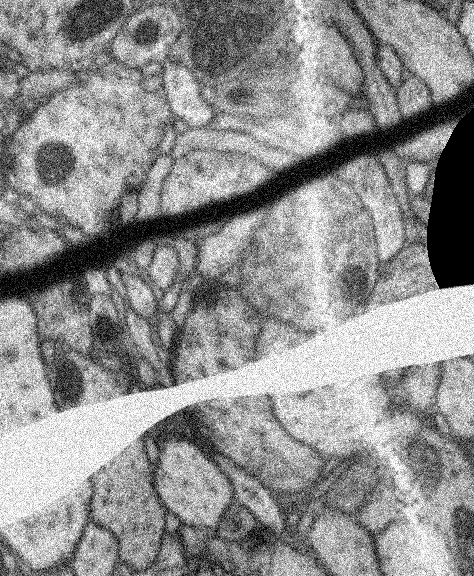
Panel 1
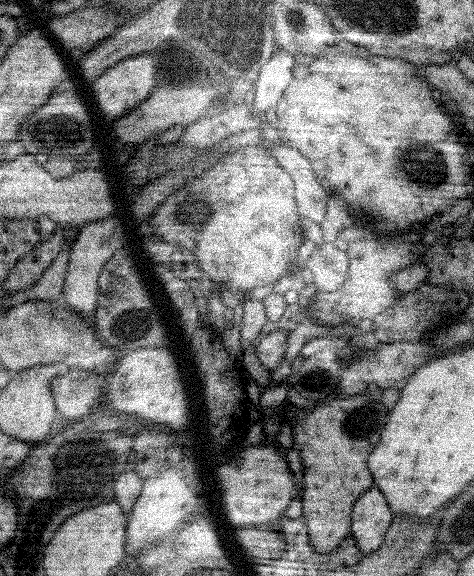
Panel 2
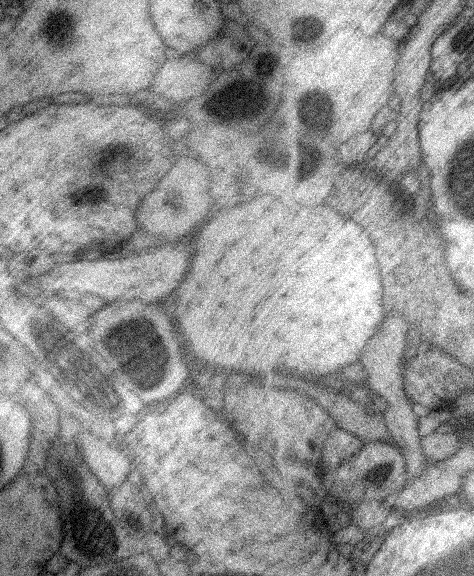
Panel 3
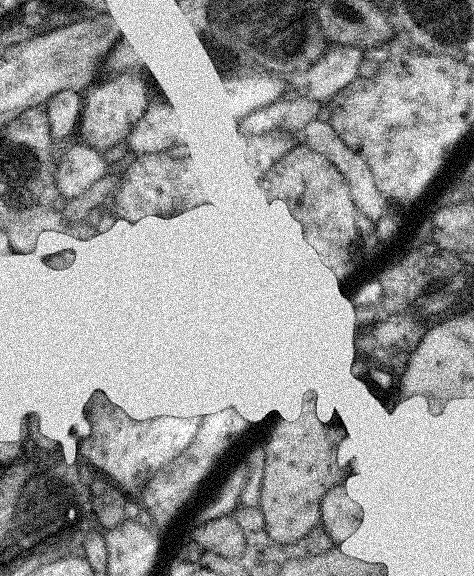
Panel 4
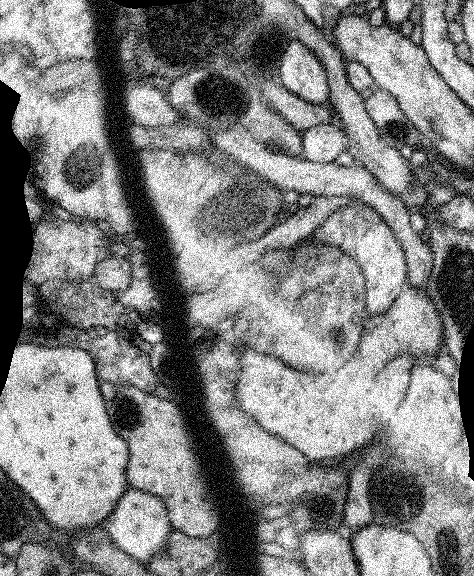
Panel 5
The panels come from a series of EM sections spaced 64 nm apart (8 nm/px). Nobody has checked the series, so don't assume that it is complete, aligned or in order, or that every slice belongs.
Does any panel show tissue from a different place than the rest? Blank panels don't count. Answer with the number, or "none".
3

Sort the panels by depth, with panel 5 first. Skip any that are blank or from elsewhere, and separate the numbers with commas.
5, 1, 2, 4

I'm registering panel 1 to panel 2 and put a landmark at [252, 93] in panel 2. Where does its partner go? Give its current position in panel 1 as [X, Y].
[210, 97]

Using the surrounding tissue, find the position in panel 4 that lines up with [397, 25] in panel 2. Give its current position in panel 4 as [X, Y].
[454, 27]

